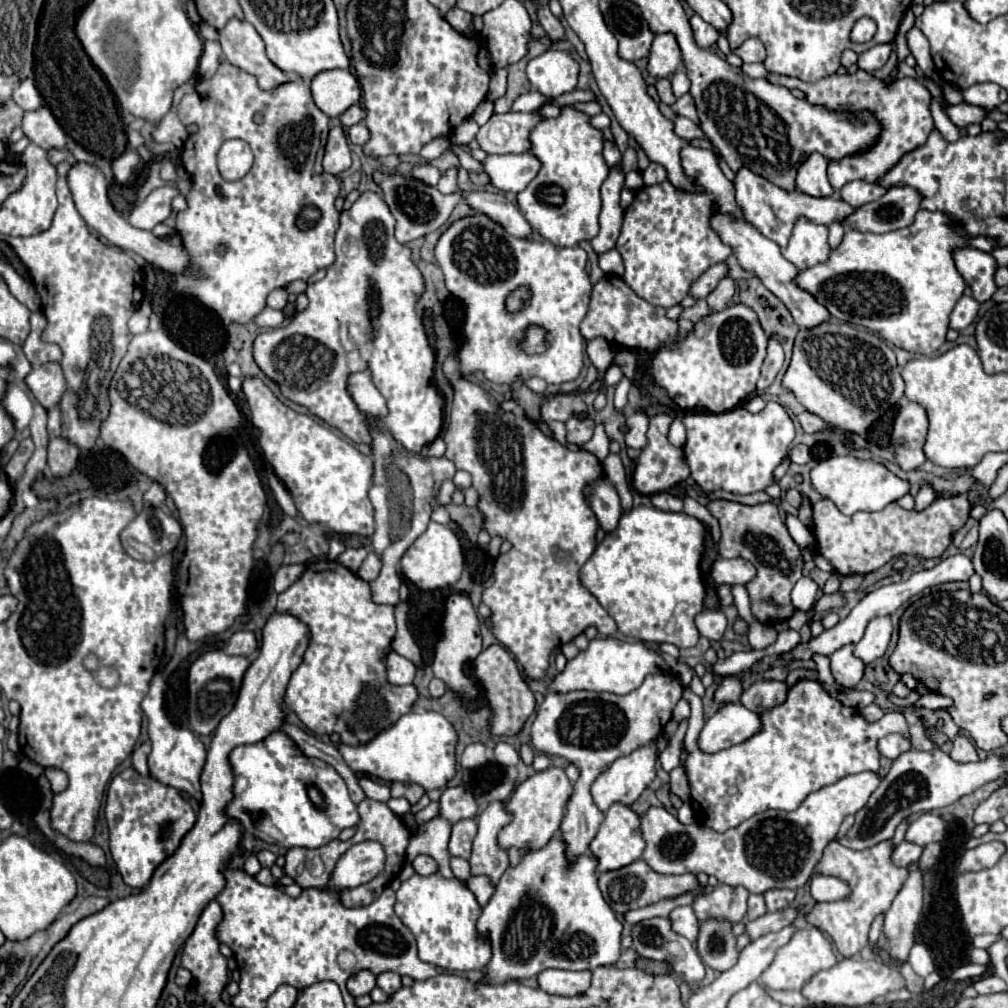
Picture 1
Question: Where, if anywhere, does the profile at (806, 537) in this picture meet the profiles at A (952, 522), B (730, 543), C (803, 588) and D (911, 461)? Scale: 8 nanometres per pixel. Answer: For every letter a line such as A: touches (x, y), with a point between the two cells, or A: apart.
A: touches (814, 539)
B: touches (790, 534)
C: apart
D: apart

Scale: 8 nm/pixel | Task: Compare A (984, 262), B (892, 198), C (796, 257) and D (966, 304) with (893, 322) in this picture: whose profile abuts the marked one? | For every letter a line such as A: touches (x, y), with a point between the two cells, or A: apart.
A: touches (956, 266)
B: touches (885, 231)
C: touches (817, 263)
D: touches (952, 309)

